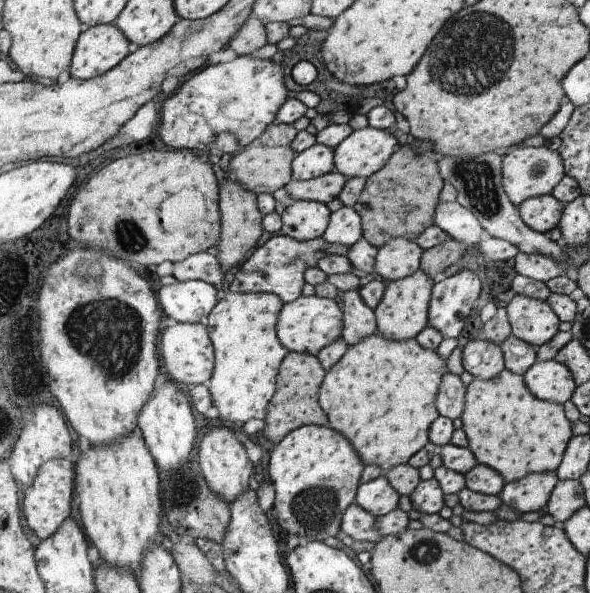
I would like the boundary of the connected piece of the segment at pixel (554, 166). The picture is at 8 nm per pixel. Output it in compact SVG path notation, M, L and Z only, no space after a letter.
M545 146L514 147L512 152L503 156L501 171L504 191L516 207L531 197L550 194L565 175L563 162L558 151Z

